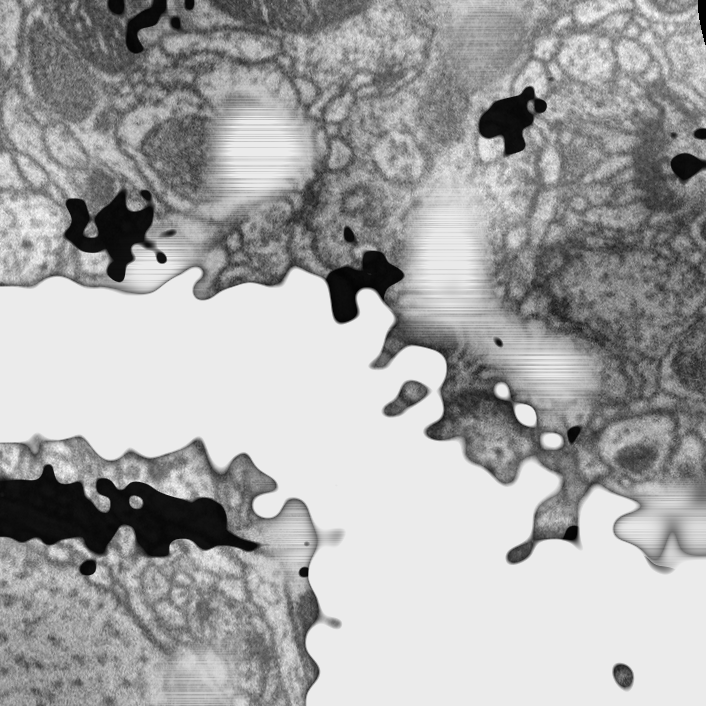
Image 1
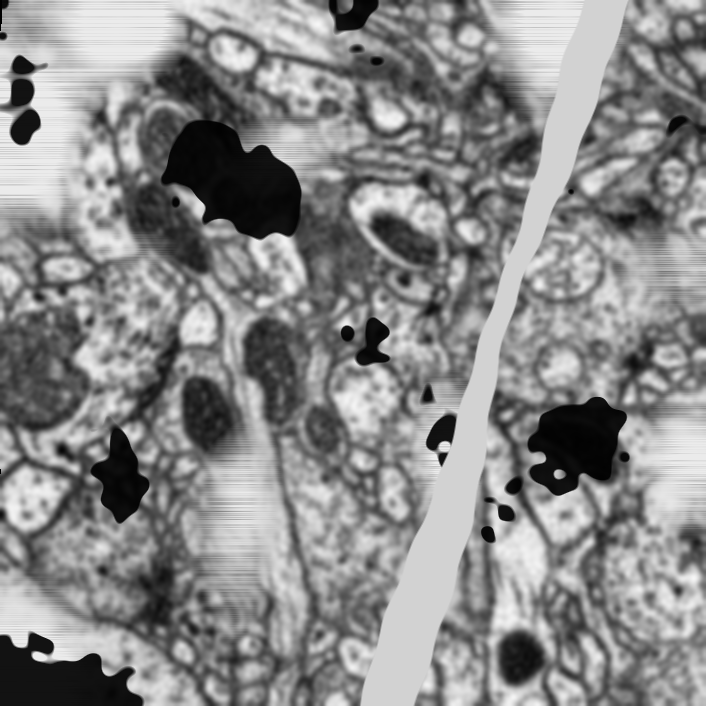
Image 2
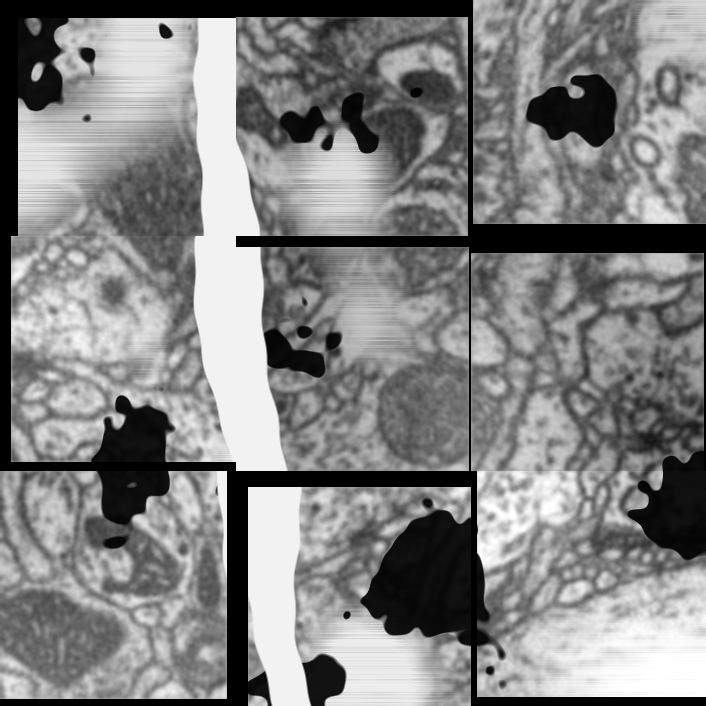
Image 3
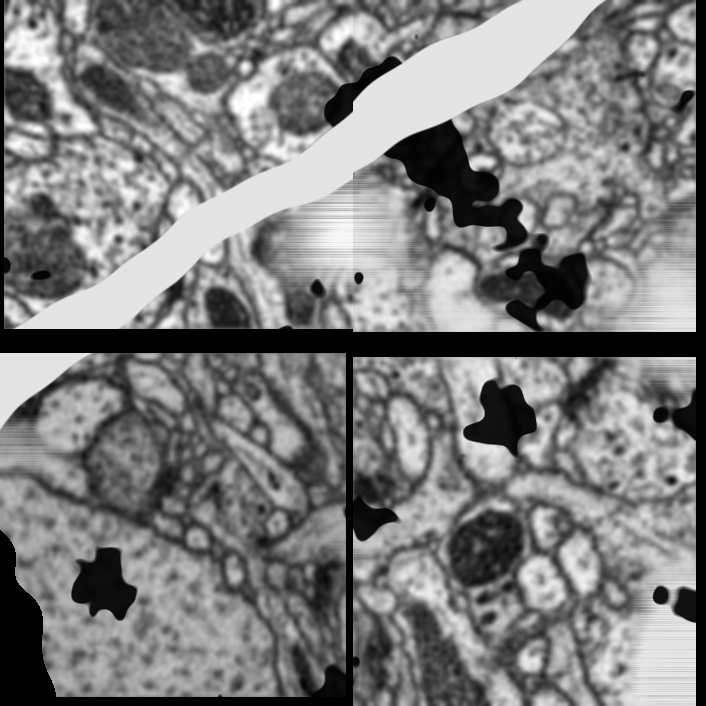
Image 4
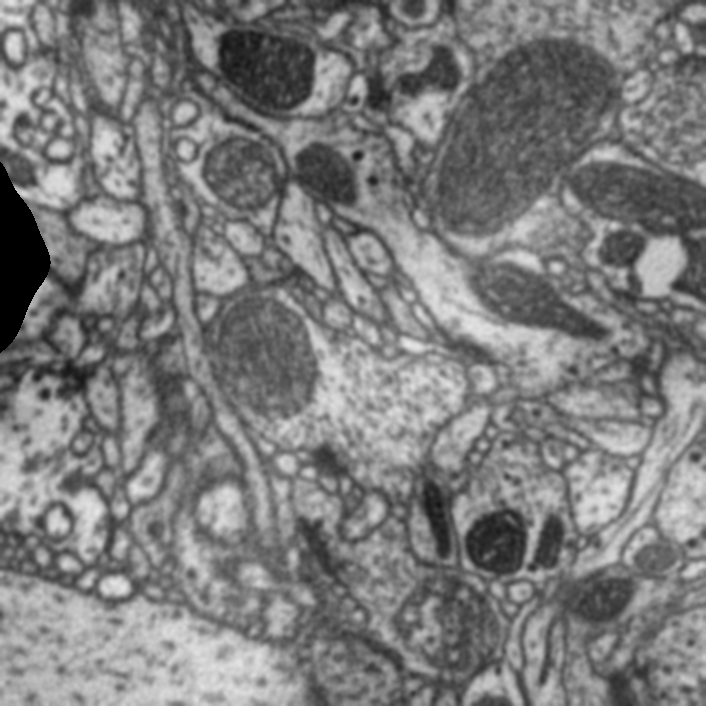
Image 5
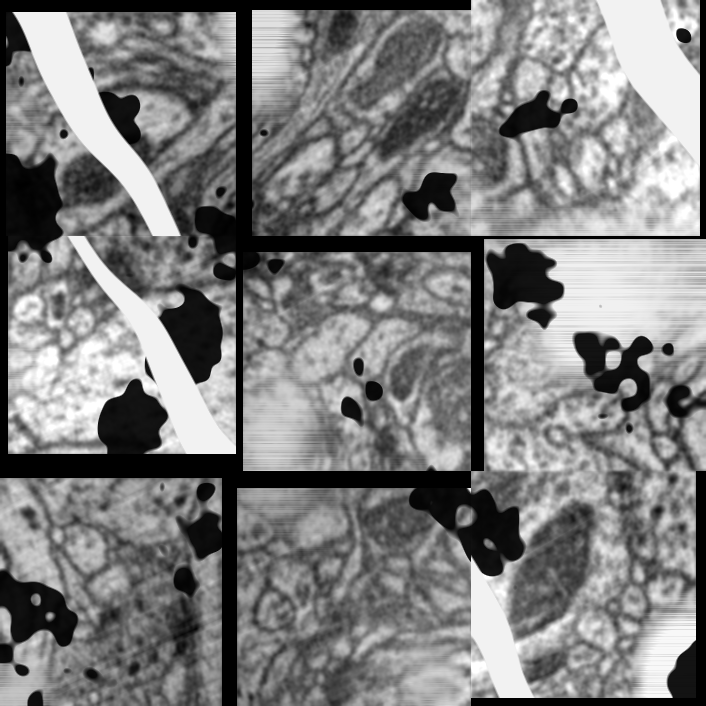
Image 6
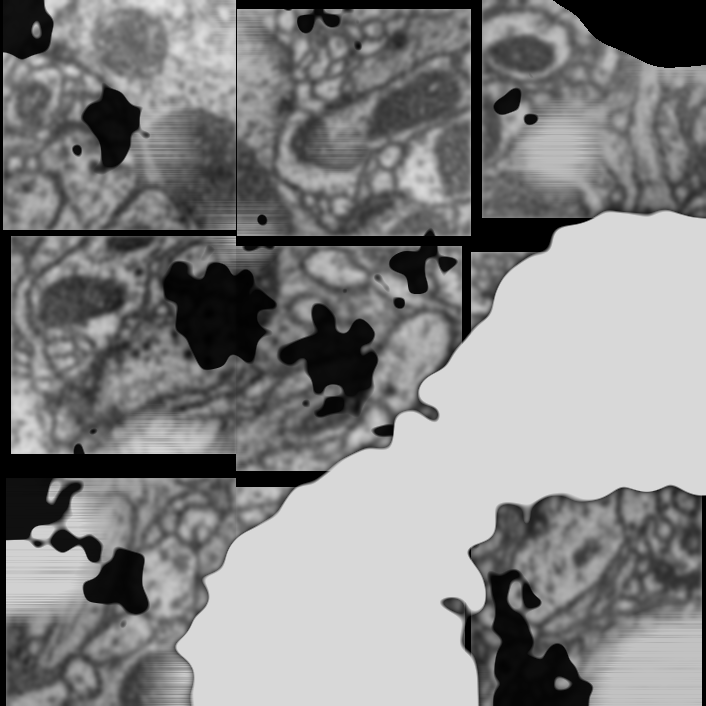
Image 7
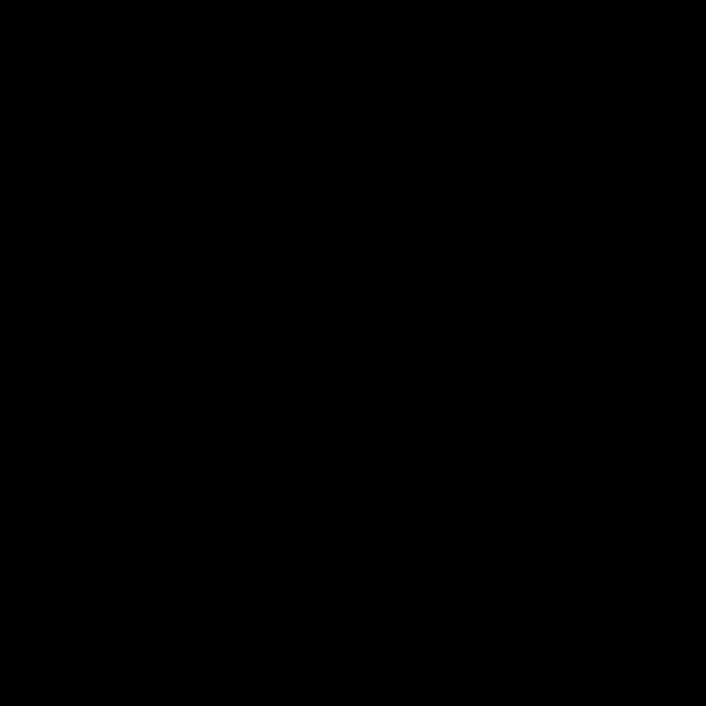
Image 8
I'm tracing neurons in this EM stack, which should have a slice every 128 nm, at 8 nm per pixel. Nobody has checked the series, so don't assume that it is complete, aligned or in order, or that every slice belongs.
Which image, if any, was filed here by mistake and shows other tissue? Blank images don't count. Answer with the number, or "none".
none

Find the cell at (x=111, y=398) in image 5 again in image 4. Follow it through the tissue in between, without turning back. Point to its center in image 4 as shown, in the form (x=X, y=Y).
(x=232, y=410)

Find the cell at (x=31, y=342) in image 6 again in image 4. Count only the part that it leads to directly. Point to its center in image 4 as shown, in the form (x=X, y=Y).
(x=426, y=516)

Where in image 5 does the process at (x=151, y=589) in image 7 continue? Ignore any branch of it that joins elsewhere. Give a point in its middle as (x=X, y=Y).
(x=599, y=487)

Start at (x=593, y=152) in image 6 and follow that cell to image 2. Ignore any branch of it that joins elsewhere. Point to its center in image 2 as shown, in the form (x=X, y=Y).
(x=392, y=489)

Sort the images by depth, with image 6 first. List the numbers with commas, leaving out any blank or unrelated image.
6, 2, 4, 1, 7, 3, 5

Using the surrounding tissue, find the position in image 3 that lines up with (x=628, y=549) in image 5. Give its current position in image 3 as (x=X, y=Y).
(x=21, y=570)

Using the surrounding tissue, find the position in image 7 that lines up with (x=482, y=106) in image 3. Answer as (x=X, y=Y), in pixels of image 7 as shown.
(x=577, y=97)

